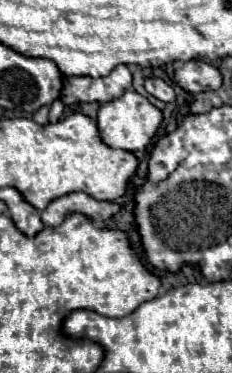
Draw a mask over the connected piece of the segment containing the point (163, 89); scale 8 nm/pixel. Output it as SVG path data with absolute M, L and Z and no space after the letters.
M148 77L148 79L146 79L146 83L144 83L144 87L146 87L146 91L148 91L150 95L154 95L156 99L160 99L160 101L164 101L164 103L168 103L168 101L174 101L174 99L176 99L176 93L174 93L172 85L168 85L164 79Z

